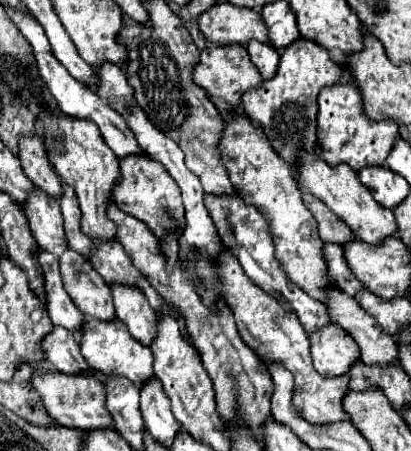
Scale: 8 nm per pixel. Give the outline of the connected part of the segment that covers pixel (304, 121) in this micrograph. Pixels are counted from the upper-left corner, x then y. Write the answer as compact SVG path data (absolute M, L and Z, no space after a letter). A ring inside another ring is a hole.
M299 39L281 53L279 71L273 79L263 81L259 89L251 89L243 95L241 107L249 121L257 123L277 155L291 167L293 177L297 175L297 161L305 153L317 153L317 95L323 87L339 83L343 67L333 63L329 51L309 39Z

